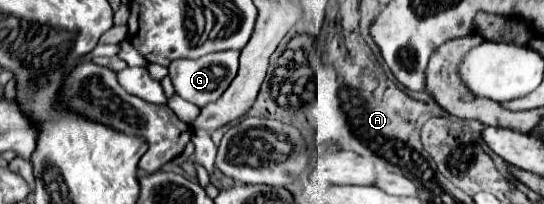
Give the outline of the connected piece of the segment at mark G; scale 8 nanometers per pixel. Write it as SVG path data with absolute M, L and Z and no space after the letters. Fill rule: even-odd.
M213 52L197 60L173 60L173 64L169 64L169 76L179 96L203 108L205 104L217 100L225 92L225 88L229 88L229 84L237 76L237 66L239 66L239 52L217 52L217 54Z

